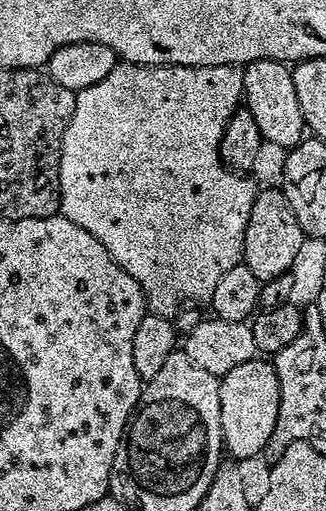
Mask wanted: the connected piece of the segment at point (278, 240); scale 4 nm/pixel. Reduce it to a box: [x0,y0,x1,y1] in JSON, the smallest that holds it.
[242,187,302,282]

